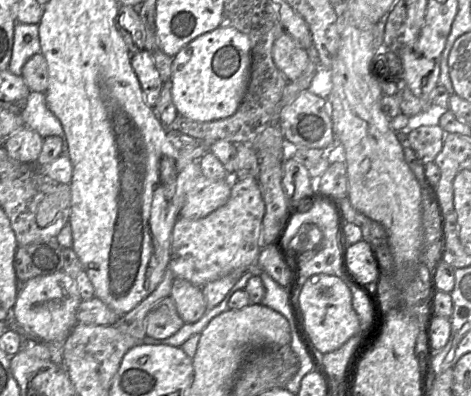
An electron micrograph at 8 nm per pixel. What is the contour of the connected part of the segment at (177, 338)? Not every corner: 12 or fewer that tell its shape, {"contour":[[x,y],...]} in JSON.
{"contour":[[228,292],[224,299],[194,323],[185,323],[166,339],[146,335],[142,344],[180,347],[201,333],[216,316],[230,309]]}

